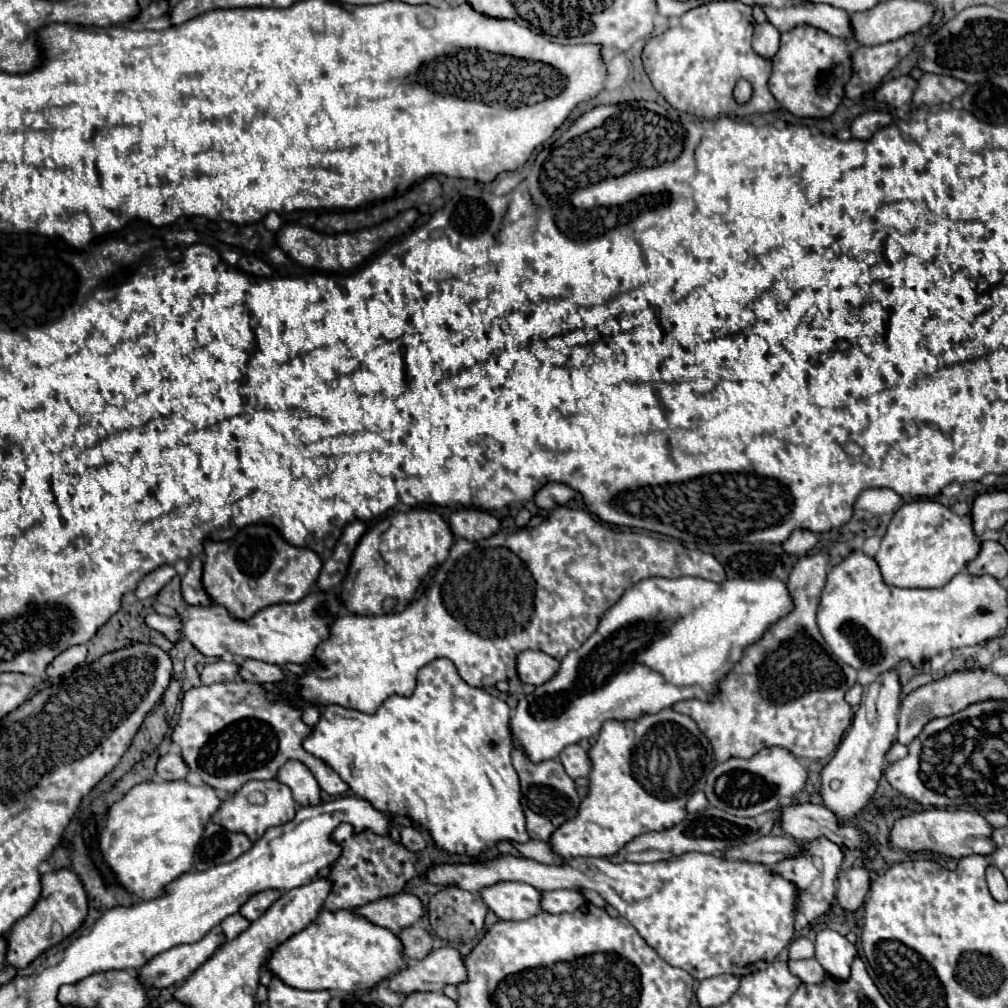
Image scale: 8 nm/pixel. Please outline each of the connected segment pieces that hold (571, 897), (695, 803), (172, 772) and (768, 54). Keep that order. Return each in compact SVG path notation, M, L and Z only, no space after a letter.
M546 891L542 893L542 909L548 913L566 913L576 911L586 903L586 897L580 891Z
M696 791L696 793L688 799L688 811L704 811L704 809L708 809L708 807L710 807L710 803L706 801L706 797L704 797L702 791Z
M168 753L162 755L156 763L156 775L162 781L180 781L188 775L188 767L182 761L182 757L178 753Z
M770 23L756 25L754 29L754 39L752 39L752 49L766 59L772 59L774 53L780 49L780 31L772 27Z

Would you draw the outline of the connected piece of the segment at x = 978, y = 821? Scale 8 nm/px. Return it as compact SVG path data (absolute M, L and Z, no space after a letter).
M924 809L924 811L916 811L894 821L890 829L890 845L902 851L912 851L912 853L936 851L936 853L960 859L972 853L980 853L980 855L992 853L994 843L990 841L990 833L992 833L992 827L988 825L988 821L982 817L982 814L975 810Z

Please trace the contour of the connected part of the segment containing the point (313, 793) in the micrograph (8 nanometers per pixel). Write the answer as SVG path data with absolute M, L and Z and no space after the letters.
M294 759L286 761L282 765L282 769L278 769L276 781L284 783L292 789L294 801L298 805L316 805L316 803L320 803L318 781L310 773L310 769L306 769L306 765L302 765L300 761L294 761Z

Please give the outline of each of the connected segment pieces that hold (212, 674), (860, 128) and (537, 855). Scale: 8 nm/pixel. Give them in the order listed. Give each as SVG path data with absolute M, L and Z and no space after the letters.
M216 661L210 665L204 665L200 669L200 681L204 685L220 683L220 681L234 681L238 675L238 663L226 663L226 661Z
M868 111L860 117L854 119L852 127L850 127L850 133L854 139L870 139L878 129L886 127L886 125L892 125L892 115L890 113L878 113L878 111Z
M512 841L512 845L524 855L524 857L530 857L530 859L536 859L540 863L556 863L556 865L562 865L564 859L560 859L558 855L552 853L550 845L546 845L544 841L526 841L526 843L518 843L518 841Z

